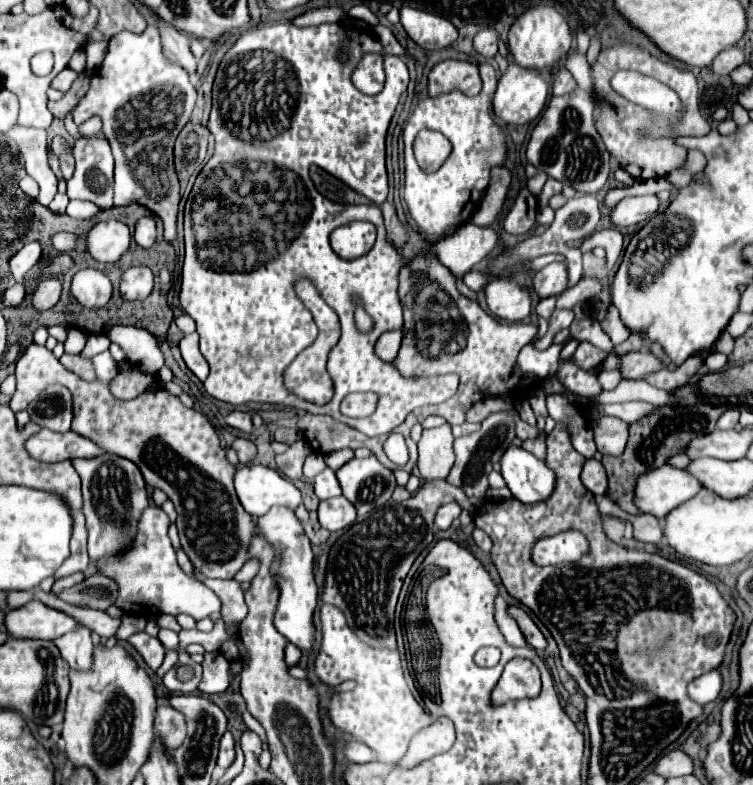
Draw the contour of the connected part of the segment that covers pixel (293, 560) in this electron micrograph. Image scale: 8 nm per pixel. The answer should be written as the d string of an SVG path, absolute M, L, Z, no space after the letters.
M274 506L268 514L256 518L256 524L258 524L260 534L280 554L278 568L274 568L274 576L276 576L276 584L278 584L282 596L280 596L280 602L278 602L274 626L292 644L296 644L300 650L308 652L314 646L316 628L314 628L312 616L314 616L314 610L316 610L316 604L318 604L318 586L314 582L314 572L312 572L314 554L312 554L312 548L310 548L310 540L302 530L302 522L298 520L298 524L296 524L296 514L286 506Z

